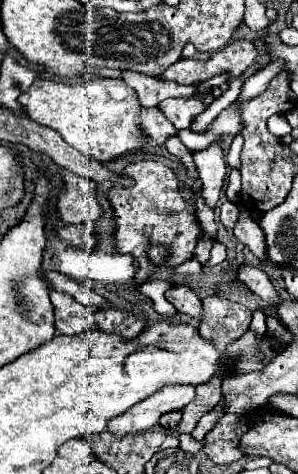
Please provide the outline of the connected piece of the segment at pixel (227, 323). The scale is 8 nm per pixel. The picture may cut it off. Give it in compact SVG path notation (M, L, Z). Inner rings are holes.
M207 296L203 300L203 320L199 324L199 334L211 340L219 352L223 352L231 342L241 338L249 330L251 310L245 306L219 298Z

